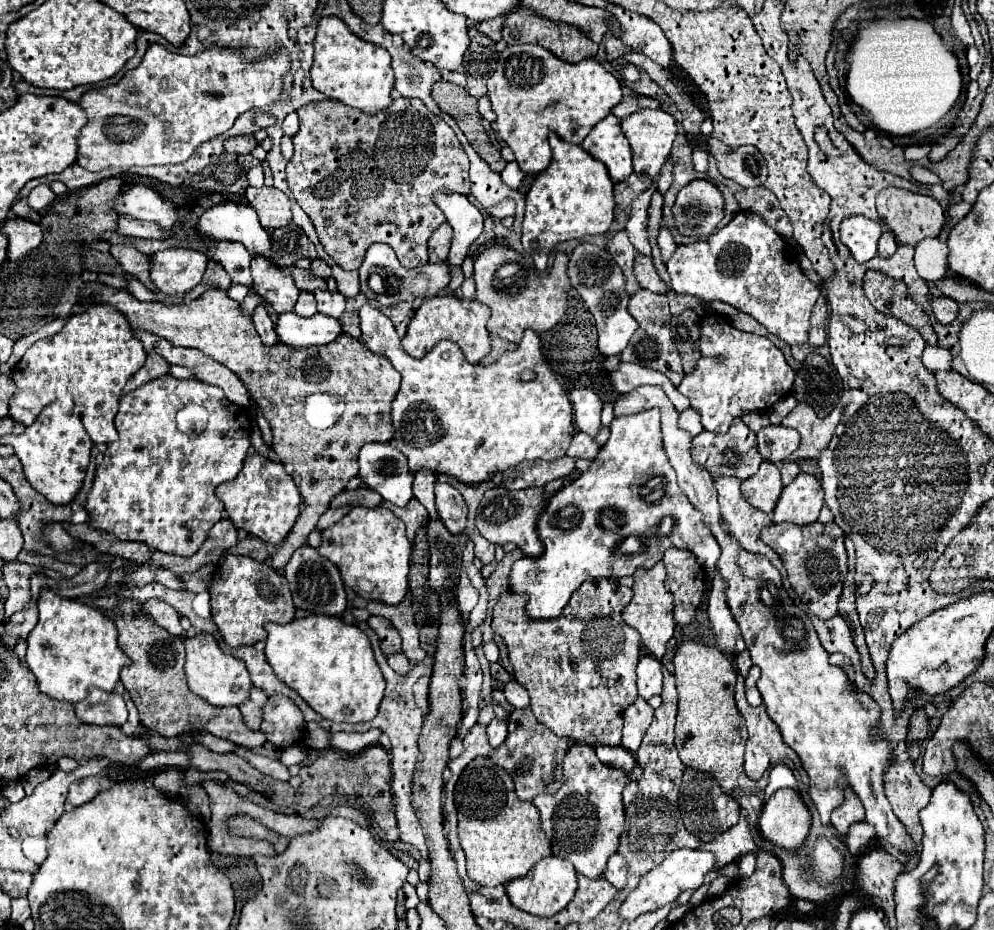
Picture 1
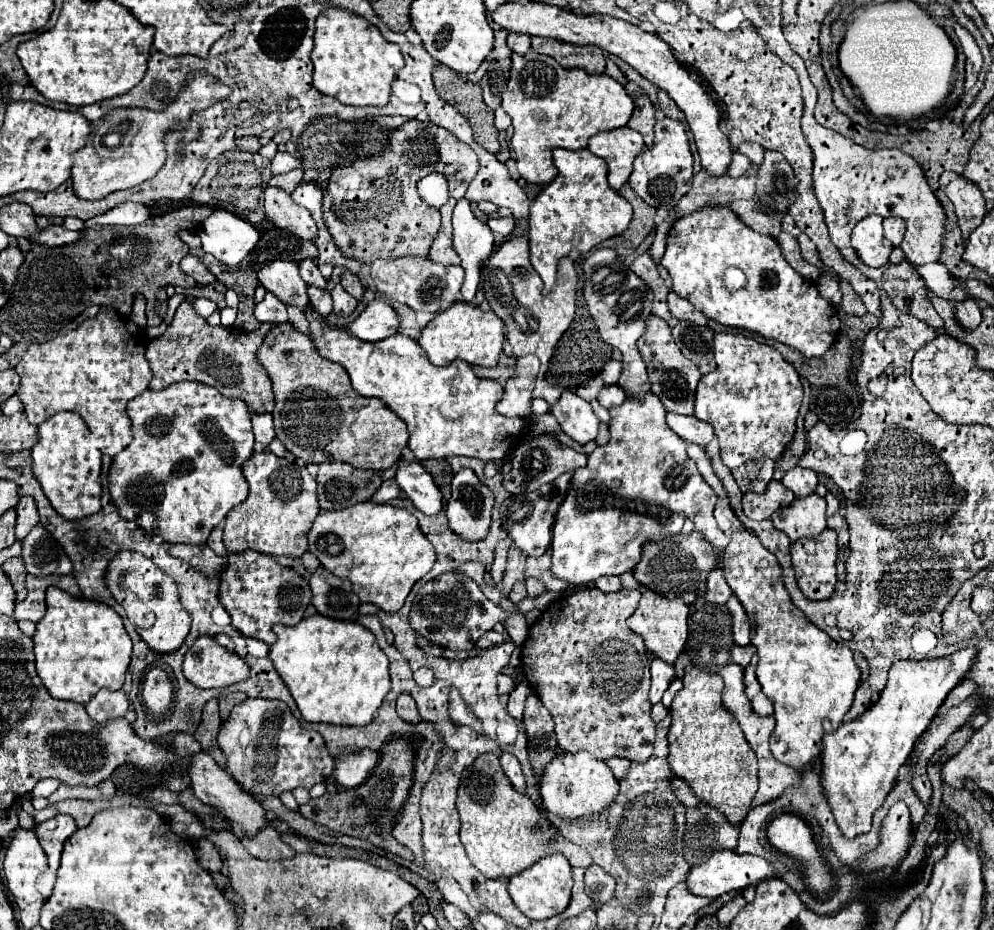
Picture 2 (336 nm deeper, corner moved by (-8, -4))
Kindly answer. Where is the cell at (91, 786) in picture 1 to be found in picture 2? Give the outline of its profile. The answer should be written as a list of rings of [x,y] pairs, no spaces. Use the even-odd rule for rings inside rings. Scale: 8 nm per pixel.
[[[60,814],[56,818],[50,818],[46,822],[40,822],[36,826],[36,834],[38,834],[38,840],[48,856],[48,864],[50,864],[50,870],[56,872],[58,866],[60,866],[60,854],[62,854],[62,848],[64,848],[64,842],[76,832],[76,822],[72,816],[66,816],[66,814]]]

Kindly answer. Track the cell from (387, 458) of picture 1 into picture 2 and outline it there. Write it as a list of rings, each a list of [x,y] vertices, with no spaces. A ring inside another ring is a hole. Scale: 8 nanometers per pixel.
[[[420,462],[400,464],[396,472],[396,482],[420,512],[428,516],[442,512],[442,492]]]

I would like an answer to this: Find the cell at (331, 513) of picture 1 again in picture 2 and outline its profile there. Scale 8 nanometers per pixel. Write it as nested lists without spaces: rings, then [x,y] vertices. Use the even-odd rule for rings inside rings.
[[[392,478],[392,480],[386,480],[386,482],[382,482],[382,486],[380,486],[380,490],[374,494],[374,502],[388,502],[388,500],[392,500],[392,498],[398,498],[402,494],[402,490],[398,490],[398,484],[396,484],[396,480]]]

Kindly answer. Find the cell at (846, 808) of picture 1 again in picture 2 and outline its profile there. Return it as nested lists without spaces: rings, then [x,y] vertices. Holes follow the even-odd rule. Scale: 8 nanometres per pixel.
[[[964,648],[938,660],[894,662],[878,702],[856,720],[844,722],[838,730],[824,734],[820,784],[844,838],[856,838],[870,832],[872,816],[892,790],[900,766],[908,760],[916,740],[938,714],[948,692],[964,680],[974,656],[974,648]]]

